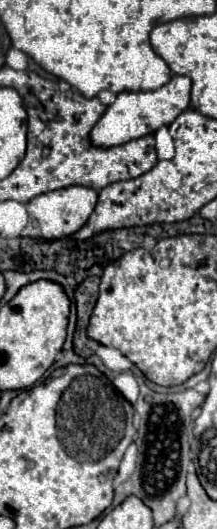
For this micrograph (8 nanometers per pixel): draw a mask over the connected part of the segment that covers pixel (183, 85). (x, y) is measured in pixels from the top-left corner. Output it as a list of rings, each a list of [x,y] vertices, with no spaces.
[[[174,75],[164,87],[156,91],[138,91],[138,93],[120,93],[116,101],[106,109],[102,119],[92,129],[90,137],[96,147],[114,147],[128,143],[132,139],[144,137],[160,129],[162,125],[170,125],[182,111],[190,105],[190,87],[192,81],[186,75]]]

